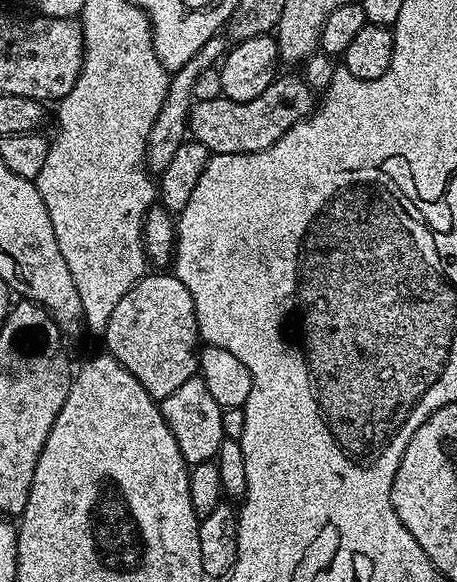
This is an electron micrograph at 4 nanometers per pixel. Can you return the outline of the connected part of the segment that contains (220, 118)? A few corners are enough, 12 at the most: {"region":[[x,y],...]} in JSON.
{"region":[[280,74],[253,101],[192,106],[189,135],[212,155],[269,149],[316,106]]}

